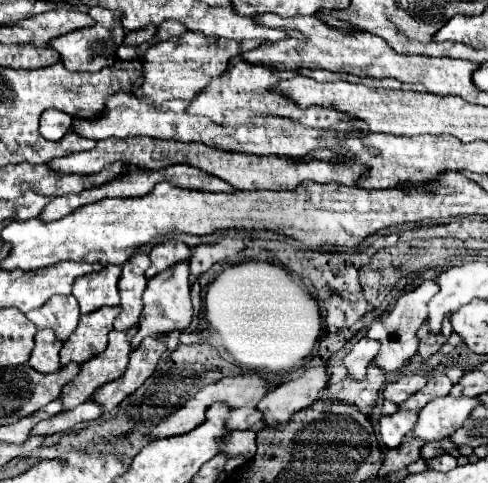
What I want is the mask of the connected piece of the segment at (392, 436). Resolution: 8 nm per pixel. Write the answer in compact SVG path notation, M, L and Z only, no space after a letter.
M397 410L395 414L379 418L381 442L387 448L397 448L405 434L409 434L419 418L419 410Z

